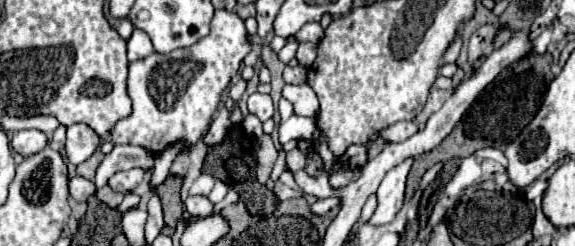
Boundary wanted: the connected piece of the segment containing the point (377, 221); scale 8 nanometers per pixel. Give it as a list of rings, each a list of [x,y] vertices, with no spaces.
[[[404,160],[400,166],[392,168],[384,180],[378,186],[378,206],[376,212],[372,214],[372,218],[368,220],[368,224],[380,226],[380,224],[388,224],[396,218],[398,210],[404,204],[404,184],[406,184],[406,176],[408,170],[412,166],[412,160]]]

